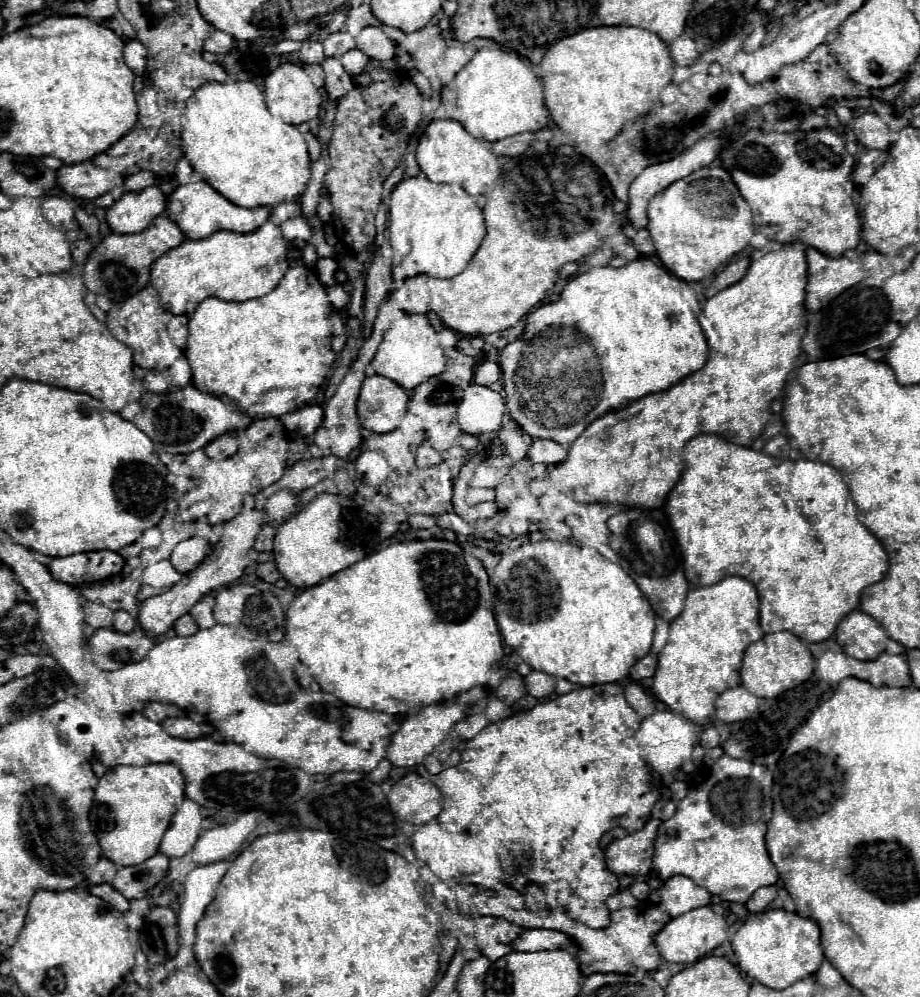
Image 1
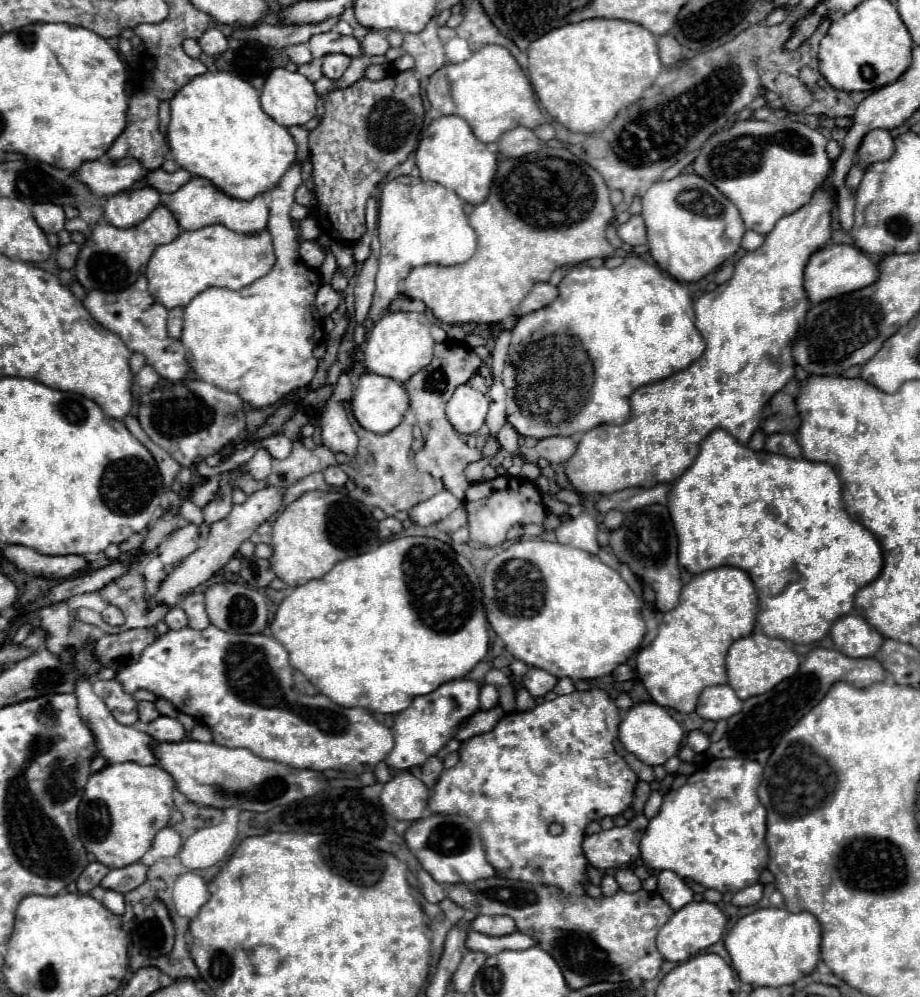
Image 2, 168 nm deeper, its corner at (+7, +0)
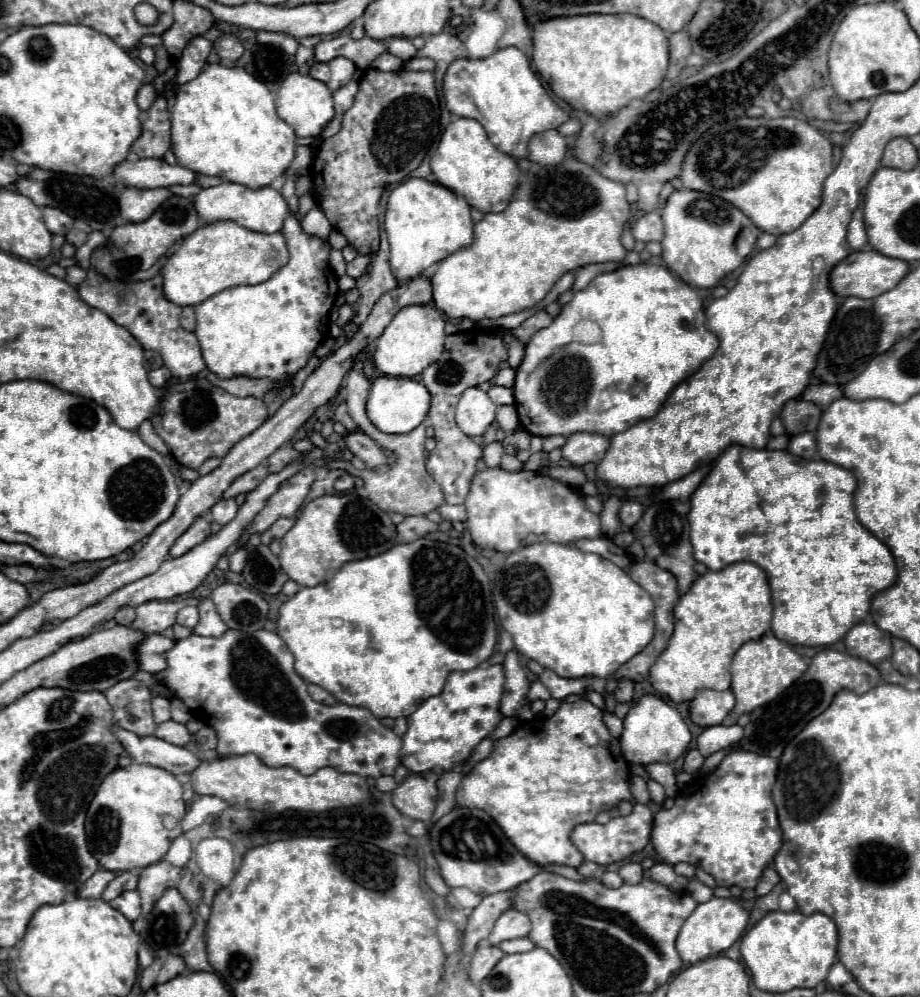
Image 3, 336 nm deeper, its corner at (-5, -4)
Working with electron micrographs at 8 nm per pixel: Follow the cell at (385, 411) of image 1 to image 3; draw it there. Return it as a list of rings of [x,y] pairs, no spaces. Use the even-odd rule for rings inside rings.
[[[380,376],[372,382],[372,390],[366,402],[366,412],[370,416],[370,422],[390,434],[406,434],[422,424],[430,410],[430,392],[426,392],[426,386],[414,378],[392,378],[392,376]]]

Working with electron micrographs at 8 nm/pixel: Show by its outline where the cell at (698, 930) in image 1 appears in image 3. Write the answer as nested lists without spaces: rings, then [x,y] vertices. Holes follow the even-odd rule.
[[[712,896],[708,902],[698,904],[696,910],[682,924],[682,930],[676,940],[678,954],[686,964],[696,964],[700,960],[706,960],[708,956],[728,950],[744,934],[746,926],[748,926],[748,912],[744,910],[742,904],[738,904],[738,900]]]

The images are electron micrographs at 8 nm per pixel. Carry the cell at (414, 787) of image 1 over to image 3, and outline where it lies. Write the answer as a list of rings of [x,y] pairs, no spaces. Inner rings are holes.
[[[408,774],[408,778],[392,792],[392,802],[402,814],[428,824],[434,814],[436,796],[436,784],[420,774]]]

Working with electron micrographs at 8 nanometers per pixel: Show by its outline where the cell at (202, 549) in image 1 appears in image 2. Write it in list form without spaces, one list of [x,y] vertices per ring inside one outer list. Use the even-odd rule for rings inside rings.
[[[188,524],[172,532],[160,546],[160,560],[164,566],[178,566],[186,556],[198,548],[198,526]]]

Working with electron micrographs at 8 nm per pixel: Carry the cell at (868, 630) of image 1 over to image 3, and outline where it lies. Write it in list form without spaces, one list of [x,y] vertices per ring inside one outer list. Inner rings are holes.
[[[872,622],[856,624],[844,638],[848,654],[862,658],[870,664],[878,664],[892,656],[892,640],[890,634],[876,628]]]

